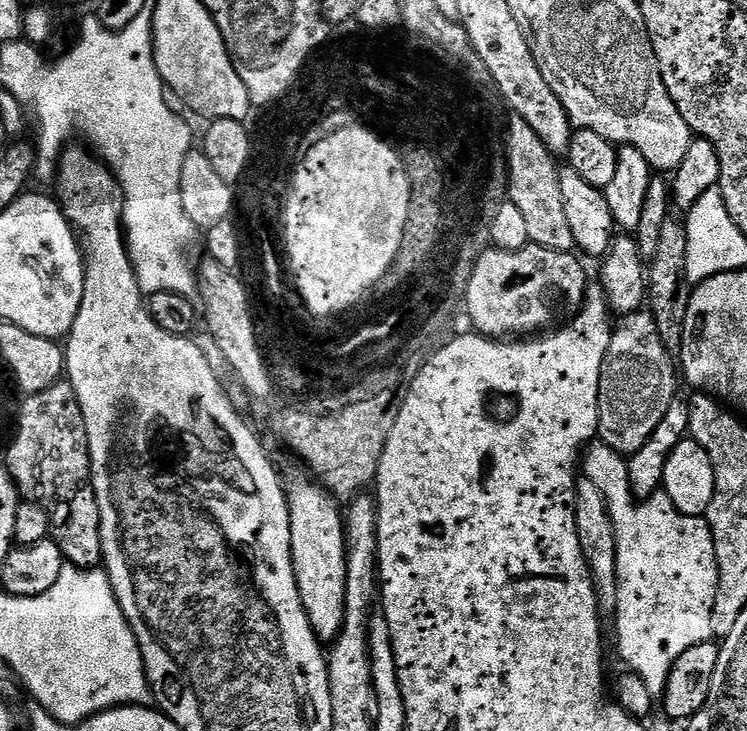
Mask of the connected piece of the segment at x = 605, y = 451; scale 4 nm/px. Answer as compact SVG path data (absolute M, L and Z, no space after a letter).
M594 442L585 449L580 460L585 476L594 482L606 498L610 518L616 531L618 550L618 602L616 619L616 648L620 656L629 664L631 671L654 694L665 691L672 664L692 646L713 639L712 611L716 601L716 591L720 581L720 571L716 561L716 547L712 531L704 516L682 514L670 502L664 491L659 490L647 500L638 500L632 493L627 459L605 444Z

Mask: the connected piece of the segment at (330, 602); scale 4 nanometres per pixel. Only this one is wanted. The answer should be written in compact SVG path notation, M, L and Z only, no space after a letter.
M303 475L289 479L286 484L292 565L311 628L321 643L330 644L340 635L345 620L348 555L344 545L344 516L332 493L311 475Z

